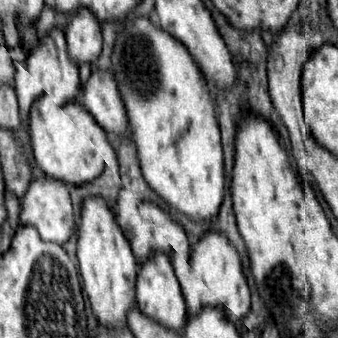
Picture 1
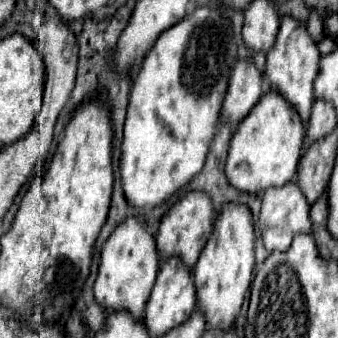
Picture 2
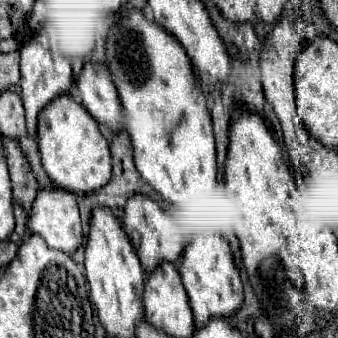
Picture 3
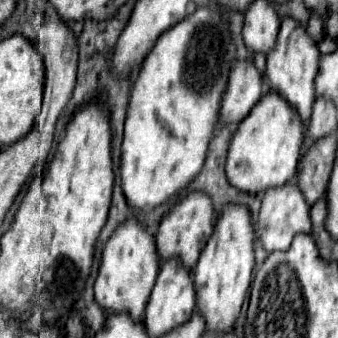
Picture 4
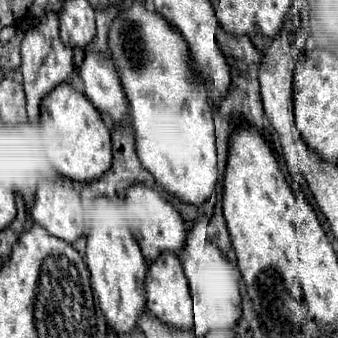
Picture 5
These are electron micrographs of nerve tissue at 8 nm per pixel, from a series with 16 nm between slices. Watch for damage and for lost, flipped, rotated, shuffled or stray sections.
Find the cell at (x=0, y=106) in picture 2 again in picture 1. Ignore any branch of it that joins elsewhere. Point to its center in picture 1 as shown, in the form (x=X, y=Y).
(x=332, y=84)

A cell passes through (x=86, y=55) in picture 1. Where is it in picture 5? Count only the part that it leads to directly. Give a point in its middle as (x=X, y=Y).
(x=77, y=27)

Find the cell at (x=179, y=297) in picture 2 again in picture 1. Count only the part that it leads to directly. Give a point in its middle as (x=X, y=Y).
(x=159, y=297)

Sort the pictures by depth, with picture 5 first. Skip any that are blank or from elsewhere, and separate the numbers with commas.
5, 3, 1, 4, 2

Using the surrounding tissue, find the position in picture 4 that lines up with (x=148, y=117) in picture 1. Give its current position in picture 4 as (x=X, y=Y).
(x=196, y=108)

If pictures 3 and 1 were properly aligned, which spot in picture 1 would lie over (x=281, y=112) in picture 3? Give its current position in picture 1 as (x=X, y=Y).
(x=288, y=121)

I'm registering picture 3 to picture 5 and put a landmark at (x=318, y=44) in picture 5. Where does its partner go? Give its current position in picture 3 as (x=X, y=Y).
(x=319, y=32)

